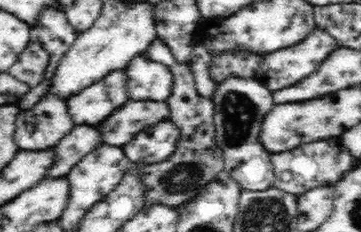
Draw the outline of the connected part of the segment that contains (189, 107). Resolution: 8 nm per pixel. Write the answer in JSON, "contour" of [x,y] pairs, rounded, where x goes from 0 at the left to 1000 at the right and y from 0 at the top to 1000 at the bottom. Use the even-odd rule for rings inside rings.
{"contour":[[[432,164],[407,207],[399,241],[471,293],[482,328],[482,388],[465,422],[476,500],[471,517],[499,556],[499,608],[488,655],[460,698],[396,707],[393,763],[404,780],[404,884],[465,875],[479,892],[537,853],[607,741],[623,733],[620,651],[609,638],[598,539],[593,534],[593,444],[548,414],[537,319],[526,284],[499,272],[465,185]]]}

